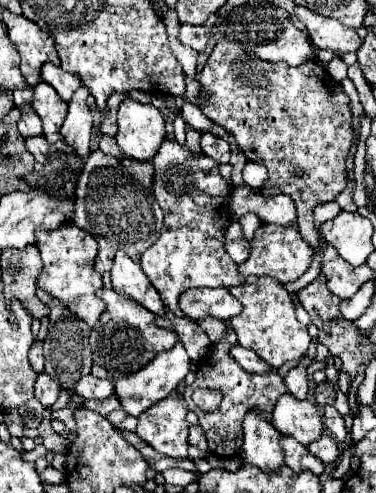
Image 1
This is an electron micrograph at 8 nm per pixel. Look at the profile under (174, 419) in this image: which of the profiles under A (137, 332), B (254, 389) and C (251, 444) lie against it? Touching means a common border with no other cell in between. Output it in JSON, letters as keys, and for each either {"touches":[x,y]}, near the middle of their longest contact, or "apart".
{"A":"apart","B":{"touches":[184,403]},"C":"apart"}

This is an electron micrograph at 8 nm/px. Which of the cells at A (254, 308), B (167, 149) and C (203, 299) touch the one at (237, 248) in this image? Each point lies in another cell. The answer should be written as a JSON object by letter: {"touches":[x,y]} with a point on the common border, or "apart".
{"A":"apart","B":{"touches":[225,248]},"C":"apart"}

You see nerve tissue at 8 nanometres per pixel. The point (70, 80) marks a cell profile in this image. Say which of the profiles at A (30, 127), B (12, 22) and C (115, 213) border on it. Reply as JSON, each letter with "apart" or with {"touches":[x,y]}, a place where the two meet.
{"A":"apart","B":{"touches":[46,63]},"C":"apart"}

